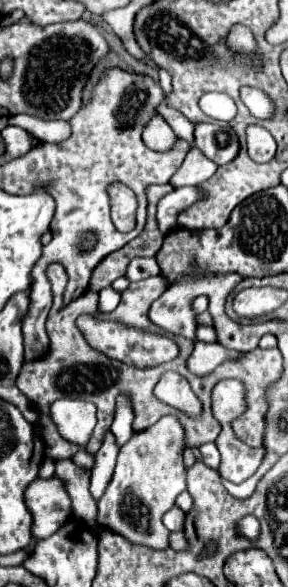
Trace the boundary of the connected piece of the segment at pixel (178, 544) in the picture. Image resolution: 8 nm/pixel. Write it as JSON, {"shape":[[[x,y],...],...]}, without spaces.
{"shape":[[[172,532],[169,536],[169,545],[170,548],[177,552],[186,550],[186,548],[188,548],[188,543],[184,536],[184,532]]]}

